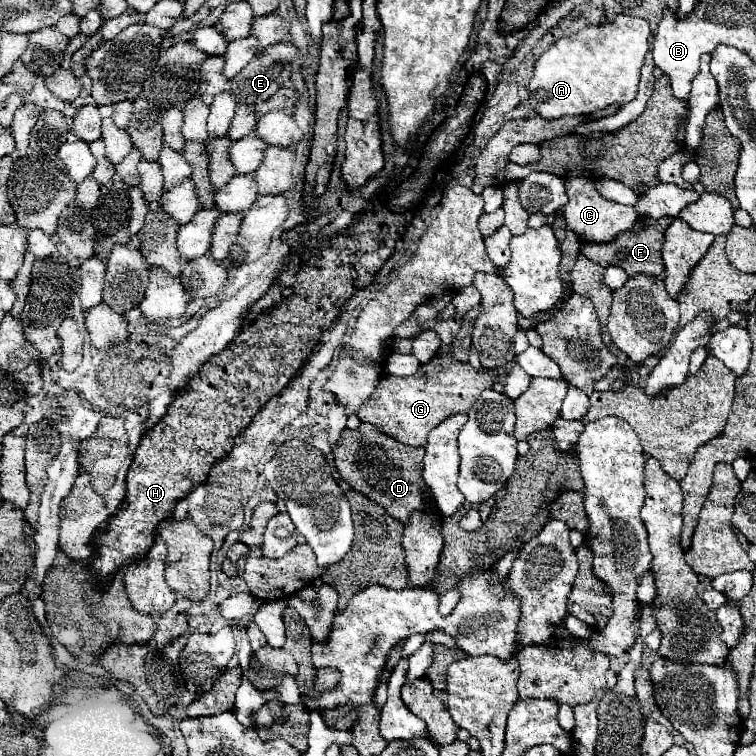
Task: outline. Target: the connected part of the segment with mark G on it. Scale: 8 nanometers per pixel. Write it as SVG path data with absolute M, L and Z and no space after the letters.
M473 285L463 287L454 294L452 303L457 311L447 321L419 323L415 317L411 317L411 321L397 327L396 338L413 338L420 331L433 329L441 337L441 347L439 347L437 355L433 359L429 359L427 363L419 365L419 371L411 377L383 375L375 395L367 403L363 403L363 407L359 407L359 411L357 411L357 417L361 421L375 425L385 435L397 439L399 443L411 445L411 447L423 447L427 443L427 435L433 427L437 427L441 421L445 421L453 413L469 413L469 409L473 407L477 397L485 389L491 389L489 371L477 373L469 363L461 363L459 359L455 359L455 363L447 363L447 353L451 349L451 341L455 339L455 335L461 327L463 315L467 313L467 309L473 309L475 305L481 303L481 295Z

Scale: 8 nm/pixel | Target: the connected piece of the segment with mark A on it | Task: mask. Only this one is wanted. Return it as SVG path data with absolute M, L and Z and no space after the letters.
M617 15L615 21L603 25L589 25L579 33L557 39L535 63L535 73L529 83L529 105L543 119L559 119L565 115L589 115L597 109L605 109L613 103L627 103L637 95L639 69L643 65L645 53L649 51L651 29L649 23L639 17Z

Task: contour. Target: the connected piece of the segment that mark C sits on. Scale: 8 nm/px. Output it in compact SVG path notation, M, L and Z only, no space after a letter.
M575 177L567 181L567 193L569 193L569 201L563 207L563 217L567 227L583 241L583 243L607 243L613 241L619 233L629 231L635 221L637 221L637 213L633 207L629 205L621 205L609 199L603 199L593 181L585 179L585 177Z

